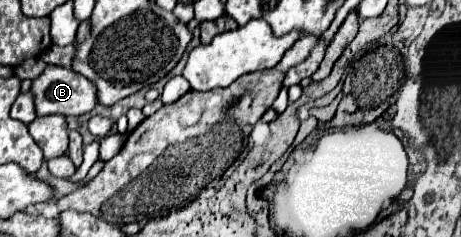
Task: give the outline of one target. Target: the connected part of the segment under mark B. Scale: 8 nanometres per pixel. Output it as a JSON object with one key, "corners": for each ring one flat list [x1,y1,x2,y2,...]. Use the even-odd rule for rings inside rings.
{"corners":[[50,65,34,79,32,93,36,97,38,115,84,115,98,103,94,83,74,69]]}

